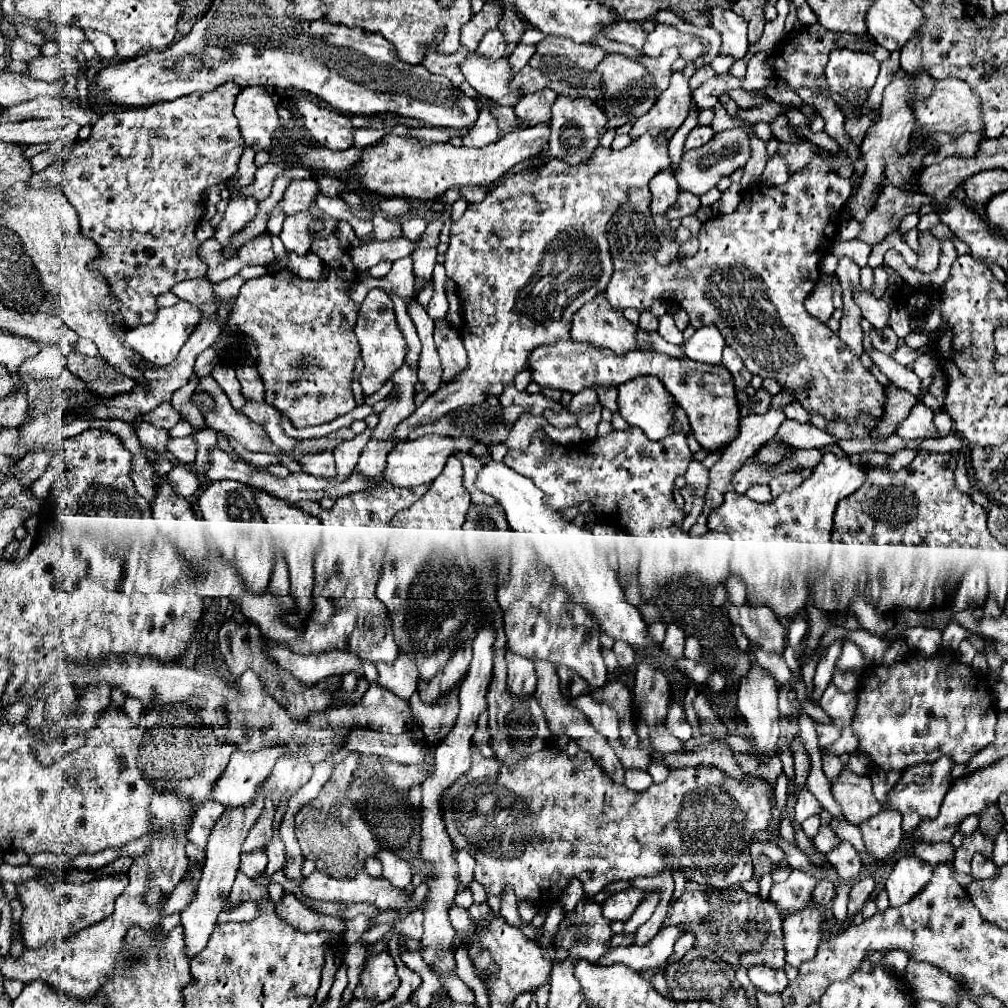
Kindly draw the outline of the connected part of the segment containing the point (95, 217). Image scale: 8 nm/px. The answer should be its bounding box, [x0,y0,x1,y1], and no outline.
[54,83,246,329]

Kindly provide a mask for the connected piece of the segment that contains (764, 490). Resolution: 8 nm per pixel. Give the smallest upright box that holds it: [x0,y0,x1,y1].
[746,485,772,503]

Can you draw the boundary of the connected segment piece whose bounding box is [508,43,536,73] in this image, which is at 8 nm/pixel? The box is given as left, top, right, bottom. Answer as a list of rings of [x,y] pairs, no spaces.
[[[520,43],[518,49],[514,51],[514,57],[508,59],[508,63],[512,65],[512,73],[518,73],[518,71],[530,61],[530,57],[532,57],[534,53],[536,53],[534,45],[524,45],[524,43]]]

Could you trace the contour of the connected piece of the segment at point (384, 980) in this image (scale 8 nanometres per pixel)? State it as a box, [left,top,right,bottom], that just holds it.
[354,951,398,1003]

